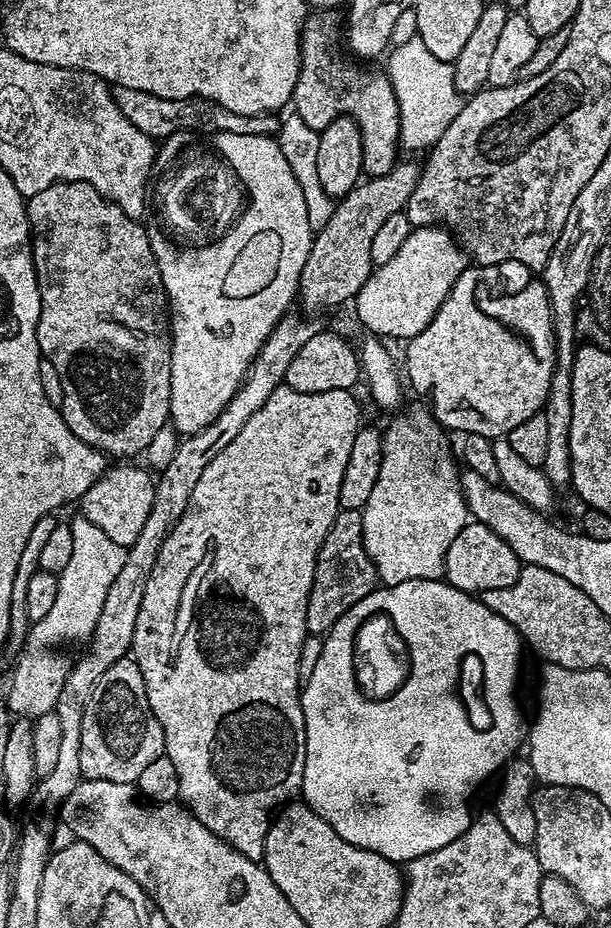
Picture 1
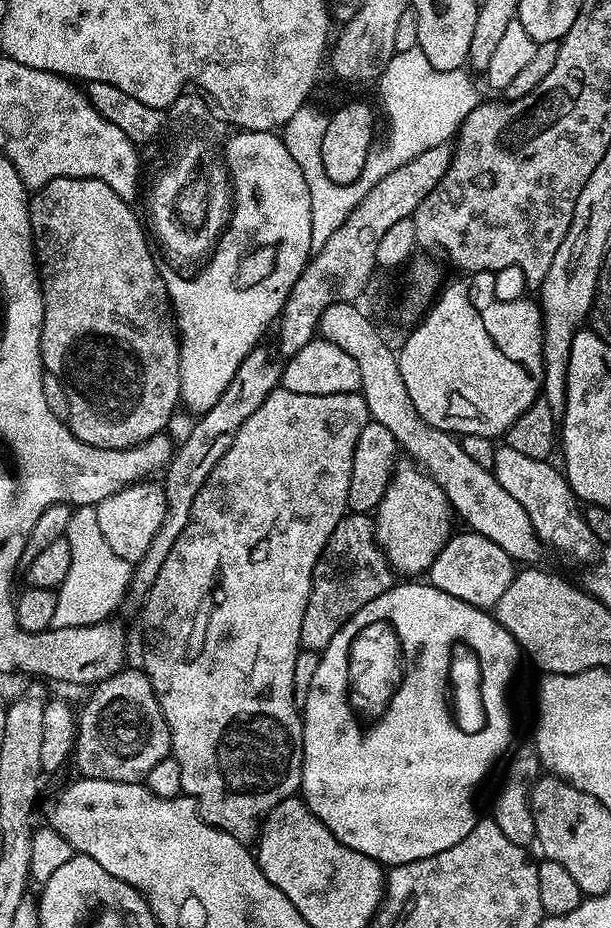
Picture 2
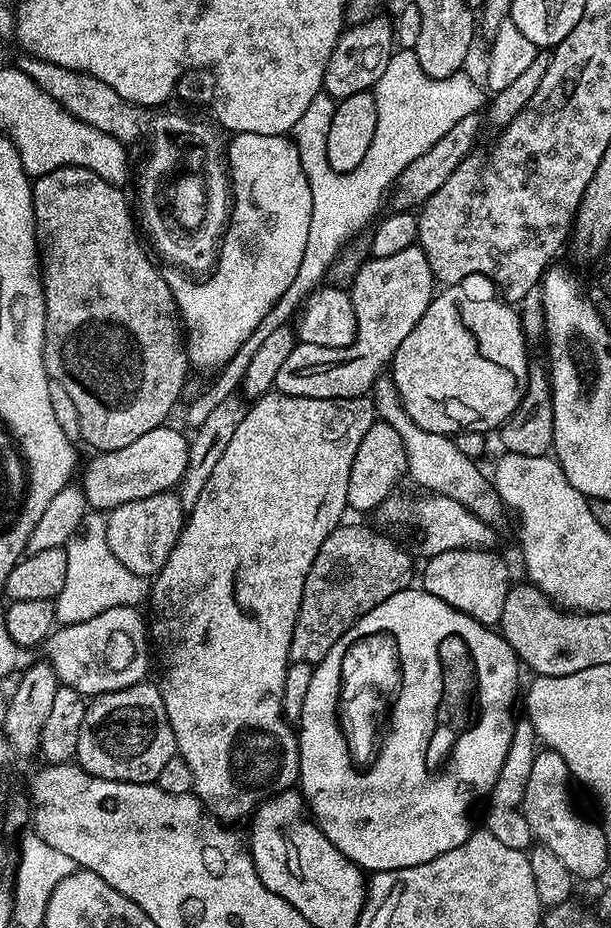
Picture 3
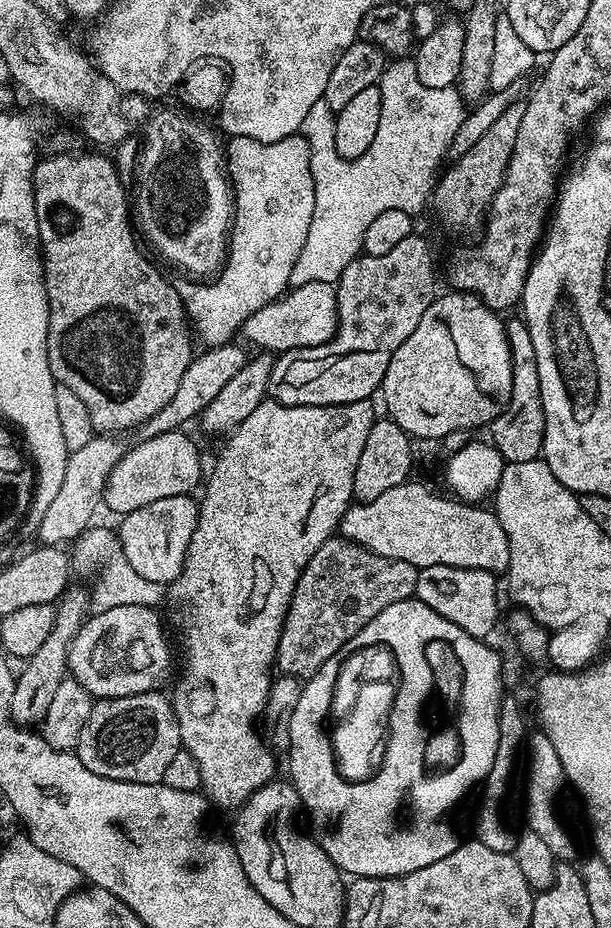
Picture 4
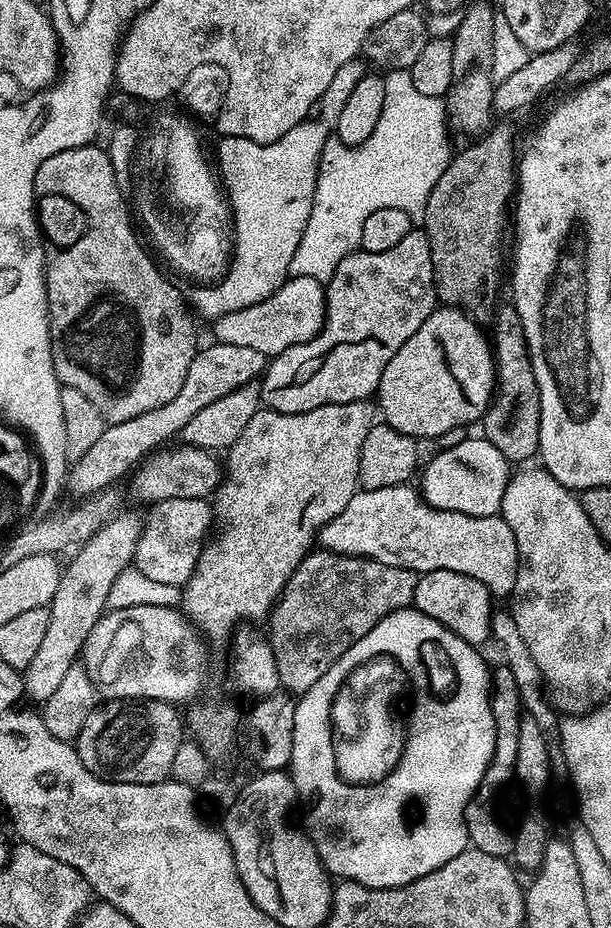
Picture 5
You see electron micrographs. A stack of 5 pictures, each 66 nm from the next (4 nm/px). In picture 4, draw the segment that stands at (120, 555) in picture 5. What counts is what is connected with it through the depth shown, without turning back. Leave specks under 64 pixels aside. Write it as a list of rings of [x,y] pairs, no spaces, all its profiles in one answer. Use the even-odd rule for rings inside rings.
[[[69,587],[68,591],[60,597],[56,604],[56,617],[54,618],[54,630],[42,642],[42,647],[37,650],[28,660],[23,661],[21,672],[16,676],[16,685],[12,700],[8,703],[8,711],[15,724],[21,726],[36,726],[47,716],[50,702],[58,691],[58,686],[69,675],[68,651],[70,642],[78,634],[85,620],[90,615],[90,592],[87,587]]]

